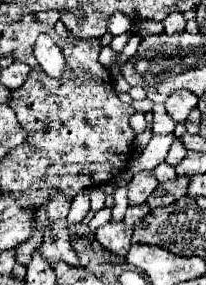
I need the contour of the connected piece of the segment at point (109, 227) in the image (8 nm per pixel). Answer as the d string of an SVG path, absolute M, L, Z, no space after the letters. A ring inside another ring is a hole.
M108 221L96 231L96 239L102 243L102 247L116 253L118 257L126 257L132 245L130 237L132 237L132 229L126 227L124 221Z

